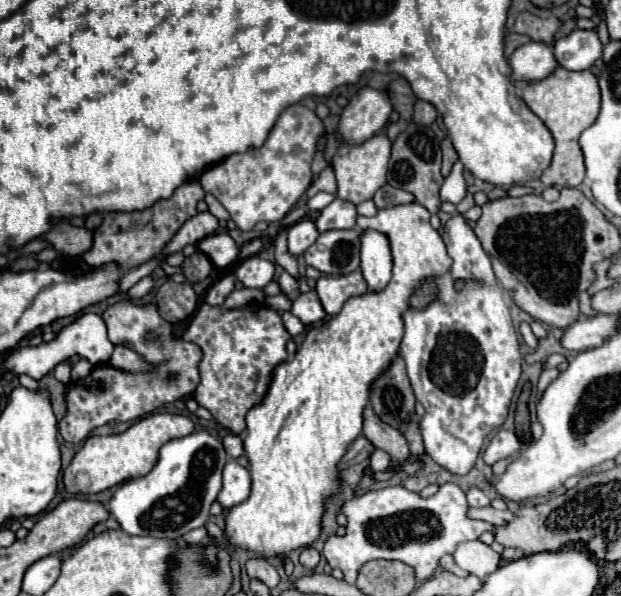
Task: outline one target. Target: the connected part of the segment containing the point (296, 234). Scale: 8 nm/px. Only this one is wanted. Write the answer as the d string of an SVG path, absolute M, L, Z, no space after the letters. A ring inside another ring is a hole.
M300 220L288 228L288 254L294 258L302 256L308 246L312 246L318 238L318 230L312 220Z

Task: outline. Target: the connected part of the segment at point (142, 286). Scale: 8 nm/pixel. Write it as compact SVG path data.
M146 276L146 278L142 278L138 284L134 284L134 286L128 290L128 298L130 298L130 300L140 300L140 298L144 298L144 296L150 292L150 288L152 288L152 278Z

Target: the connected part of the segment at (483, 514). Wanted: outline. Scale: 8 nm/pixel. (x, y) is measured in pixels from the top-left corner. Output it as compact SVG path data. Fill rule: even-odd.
M488 506L488 508L470 508L468 510L468 516L478 518L478 520L486 520L486 522L494 524L496 528L514 520L514 514L510 510L504 510L502 512L502 510L494 510L492 506Z

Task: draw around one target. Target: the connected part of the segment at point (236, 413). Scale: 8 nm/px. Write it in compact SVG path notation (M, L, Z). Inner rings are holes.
M202 304L184 332L184 340L198 344L204 352L200 362L200 384L194 392L194 400L208 408L218 424L232 434L244 434L246 412L264 400L274 368L288 358L286 342L290 340L290 334L282 324L280 314L262 304L248 304L238 310Z

